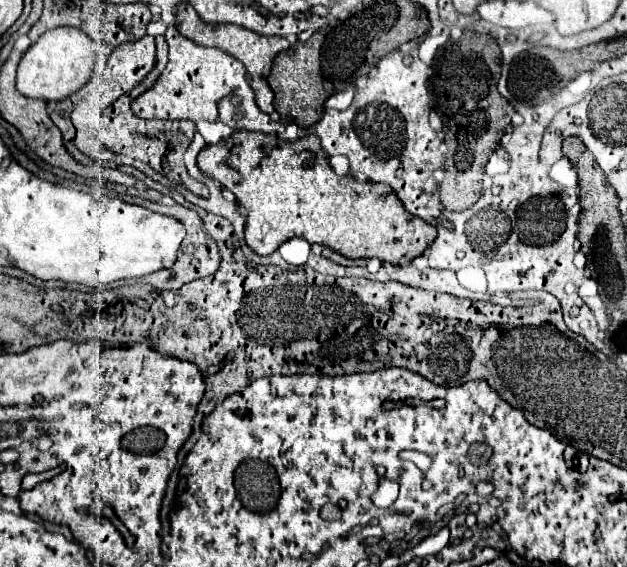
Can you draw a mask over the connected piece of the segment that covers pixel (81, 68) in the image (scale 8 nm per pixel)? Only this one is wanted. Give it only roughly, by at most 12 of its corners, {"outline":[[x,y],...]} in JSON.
{"outline":[[80,28],[44,32],[20,60],[16,88],[62,100],[92,76],[96,42]]}

